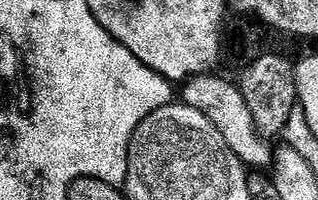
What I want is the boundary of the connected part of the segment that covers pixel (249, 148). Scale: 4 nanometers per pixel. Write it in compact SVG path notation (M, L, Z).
M218 73L198 74L182 87L182 105L197 108L209 120L213 120L213 128L225 136L225 144L233 148L233 152L244 166L255 172L263 172L270 167L273 157L273 146L268 139L260 134L257 124L253 124L253 112L249 112L249 104L245 104L245 96L239 91L238 85L227 78L218 78Z

